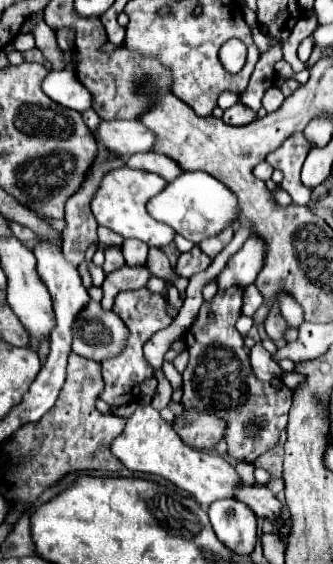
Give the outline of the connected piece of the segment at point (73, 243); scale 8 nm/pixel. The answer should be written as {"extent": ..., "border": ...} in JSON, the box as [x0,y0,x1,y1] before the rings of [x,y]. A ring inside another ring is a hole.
{"extent":[62,157,124,267],"border":[[[120,157],[104,161],[102,165],[94,165],[90,169],[88,179],[82,183],[80,191],[74,193],[66,203],[66,229],[62,231],[64,237],[62,253],[76,267],[82,263],[88,245],[98,237],[96,235],[98,223],[90,211],[90,197],[94,197],[94,189],[98,189],[98,181],[102,181],[102,173],[108,173],[110,169],[118,169],[118,165],[124,165]]]}

